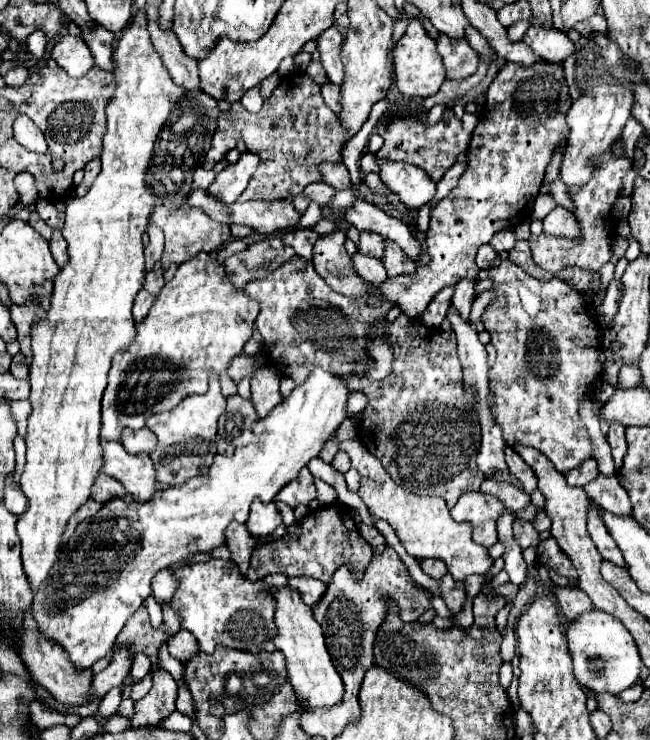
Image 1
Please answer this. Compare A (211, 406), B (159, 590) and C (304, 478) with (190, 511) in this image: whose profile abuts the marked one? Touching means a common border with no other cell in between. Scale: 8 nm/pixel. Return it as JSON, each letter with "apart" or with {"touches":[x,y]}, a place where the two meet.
{"A":{"touches":[184,482]},"B":{"touches":[154,578]},"C":{"touches":[289,482]}}

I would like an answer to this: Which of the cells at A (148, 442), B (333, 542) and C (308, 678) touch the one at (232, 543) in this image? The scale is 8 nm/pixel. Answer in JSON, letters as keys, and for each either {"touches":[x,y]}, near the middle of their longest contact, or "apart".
{"A":"apart","B":{"touches":[250,559]},"C":"apart"}

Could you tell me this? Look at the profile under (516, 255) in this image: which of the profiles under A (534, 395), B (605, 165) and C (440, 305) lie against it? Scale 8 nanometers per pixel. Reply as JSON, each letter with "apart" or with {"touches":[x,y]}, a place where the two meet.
{"A":{"touches":[523,269]},"B":{"touches":[533,259]},"C":"apart"}

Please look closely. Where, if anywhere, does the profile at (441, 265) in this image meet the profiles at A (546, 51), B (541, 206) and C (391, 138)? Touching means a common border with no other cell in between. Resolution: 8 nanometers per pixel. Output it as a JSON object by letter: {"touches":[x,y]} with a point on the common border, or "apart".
{"A":{"touches":[552,62]},"B":{"touches":[532,206]},"C":{"touches":[469,143]}}

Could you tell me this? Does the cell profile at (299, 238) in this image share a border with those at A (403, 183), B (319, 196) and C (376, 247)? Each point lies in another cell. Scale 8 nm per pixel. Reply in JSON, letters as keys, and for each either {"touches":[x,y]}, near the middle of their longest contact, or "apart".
{"A":"apart","B":"apart","C":"apart"}

